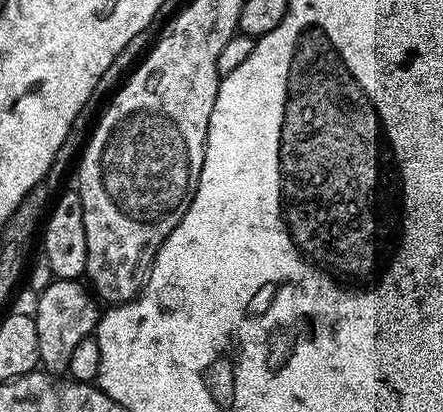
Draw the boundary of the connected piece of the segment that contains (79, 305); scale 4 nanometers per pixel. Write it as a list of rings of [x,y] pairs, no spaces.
[[[55,280],[52,283],[44,288],[33,309],[33,317],[37,324],[37,348],[42,369],[59,376],[66,371],[73,348],[77,348],[83,338],[94,335],[101,317],[101,306],[96,295],[82,281]]]

